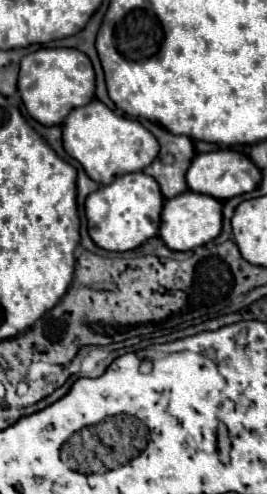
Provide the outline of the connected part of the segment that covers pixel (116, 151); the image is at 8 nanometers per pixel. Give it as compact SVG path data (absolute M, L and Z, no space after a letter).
M97 99L85 107L71 109L61 129L63 149L83 165L87 177L103 185L113 183L115 177L143 171L157 157L157 139L139 121L117 115Z

